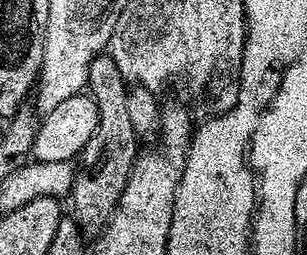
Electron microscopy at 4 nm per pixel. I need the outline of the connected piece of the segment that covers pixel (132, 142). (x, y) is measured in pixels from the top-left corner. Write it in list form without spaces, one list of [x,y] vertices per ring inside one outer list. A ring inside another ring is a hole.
[[[102,54],[93,59],[89,67],[87,92],[97,104],[97,129],[79,157],[81,168],[79,164],[73,178],[71,216],[82,236],[96,238],[107,227],[119,206],[119,198],[139,155],[139,137],[131,126],[131,117],[127,115],[127,82],[119,74],[112,56]]]

